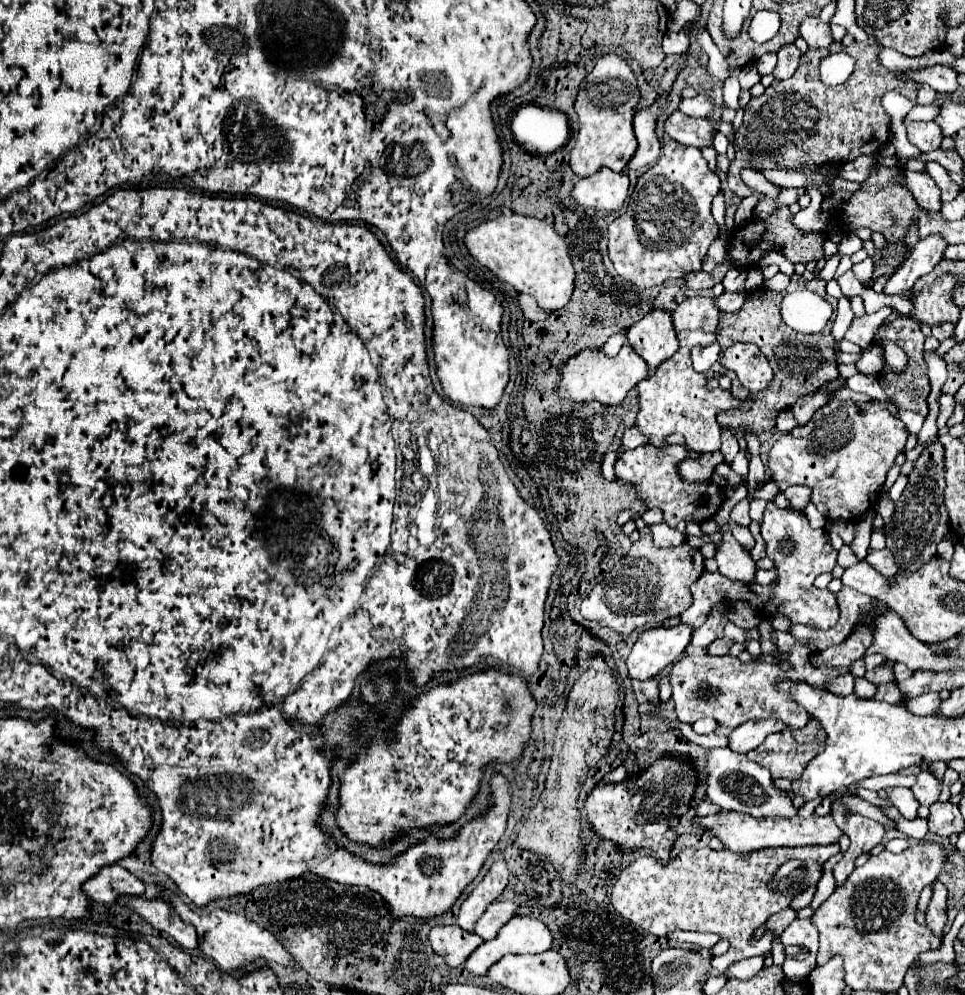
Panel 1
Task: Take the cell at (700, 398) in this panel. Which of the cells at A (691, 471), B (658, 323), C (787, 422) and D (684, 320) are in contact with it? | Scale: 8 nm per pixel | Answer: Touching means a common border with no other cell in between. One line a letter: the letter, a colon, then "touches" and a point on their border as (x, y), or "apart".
A: touches (696, 455)
B: touches (670, 355)
C: apart
D: touches (697, 329)

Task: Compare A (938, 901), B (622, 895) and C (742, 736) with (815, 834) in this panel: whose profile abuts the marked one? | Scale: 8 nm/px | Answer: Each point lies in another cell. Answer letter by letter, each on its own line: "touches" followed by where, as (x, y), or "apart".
A: apart
B: touches (779, 846)
C: apart

